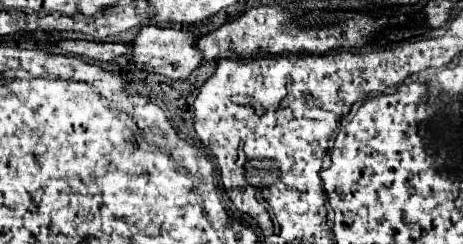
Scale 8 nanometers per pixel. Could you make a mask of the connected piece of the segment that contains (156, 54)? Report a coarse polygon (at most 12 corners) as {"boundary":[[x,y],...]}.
{"boundary":[[143,25],[131,41],[139,69],[187,79],[201,63],[193,35]]}

